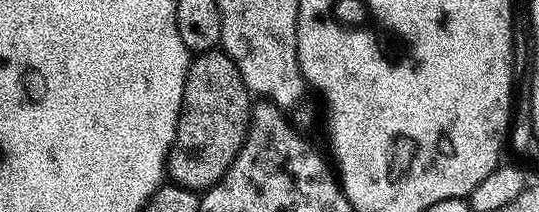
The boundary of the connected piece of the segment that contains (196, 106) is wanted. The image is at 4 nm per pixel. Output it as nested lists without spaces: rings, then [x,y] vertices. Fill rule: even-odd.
[[[223,48],[207,49],[204,53],[195,54],[188,63],[178,127],[174,135],[172,149],[168,152],[167,176],[175,184],[181,185],[183,189],[193,191],[207,191],[218,184],[234,163],[234,159],[246,139],[248,115],[252,111],[253,104],[253,98],[238,71],[236,61],[227,57]]]

